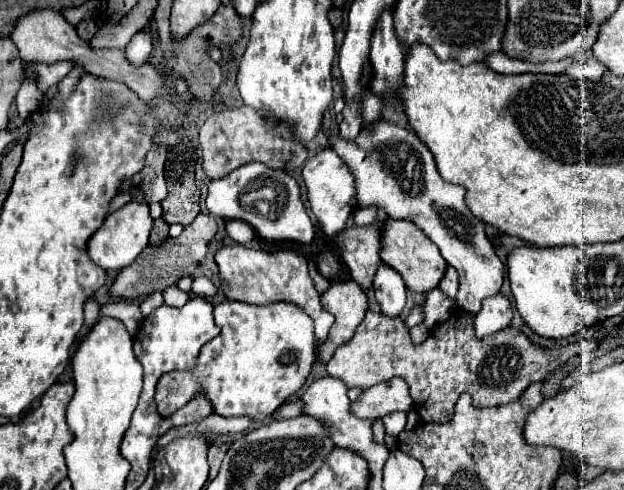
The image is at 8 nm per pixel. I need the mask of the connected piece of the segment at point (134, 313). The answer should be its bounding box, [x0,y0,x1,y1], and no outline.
[101,302,143,338]

